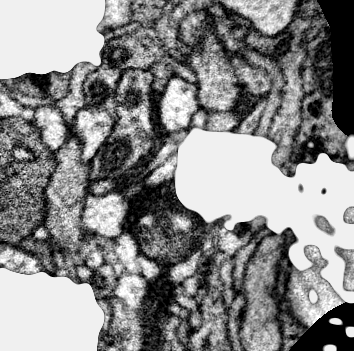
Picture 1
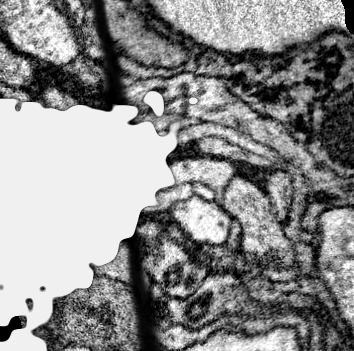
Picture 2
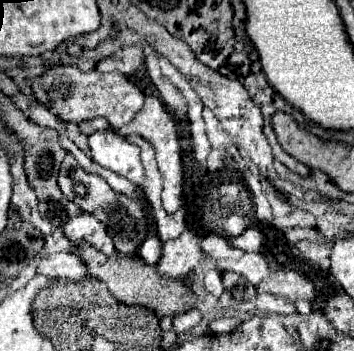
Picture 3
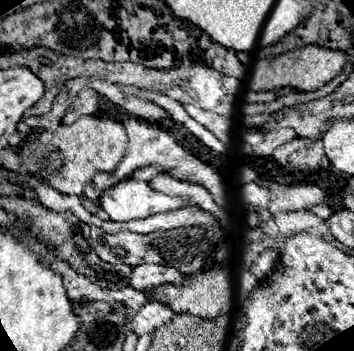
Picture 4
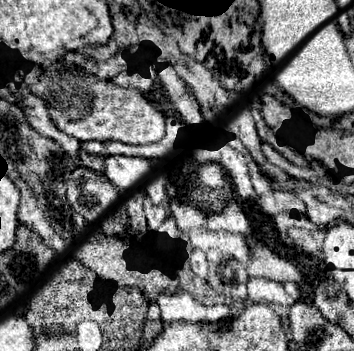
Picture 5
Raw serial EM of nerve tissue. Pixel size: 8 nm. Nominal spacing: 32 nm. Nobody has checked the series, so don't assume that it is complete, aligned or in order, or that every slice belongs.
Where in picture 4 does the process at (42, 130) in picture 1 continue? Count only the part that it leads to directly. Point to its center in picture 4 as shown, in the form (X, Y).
(154, 315)

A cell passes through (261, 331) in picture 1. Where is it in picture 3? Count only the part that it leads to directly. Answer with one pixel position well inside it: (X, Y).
(353, 170)

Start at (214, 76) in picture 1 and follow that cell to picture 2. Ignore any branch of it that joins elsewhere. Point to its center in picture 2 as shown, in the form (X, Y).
(263, 239)

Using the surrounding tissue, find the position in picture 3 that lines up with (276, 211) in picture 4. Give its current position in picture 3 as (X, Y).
(261, 288)

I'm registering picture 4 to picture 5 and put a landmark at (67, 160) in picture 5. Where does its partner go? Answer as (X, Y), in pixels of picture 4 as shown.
(82, 224)

